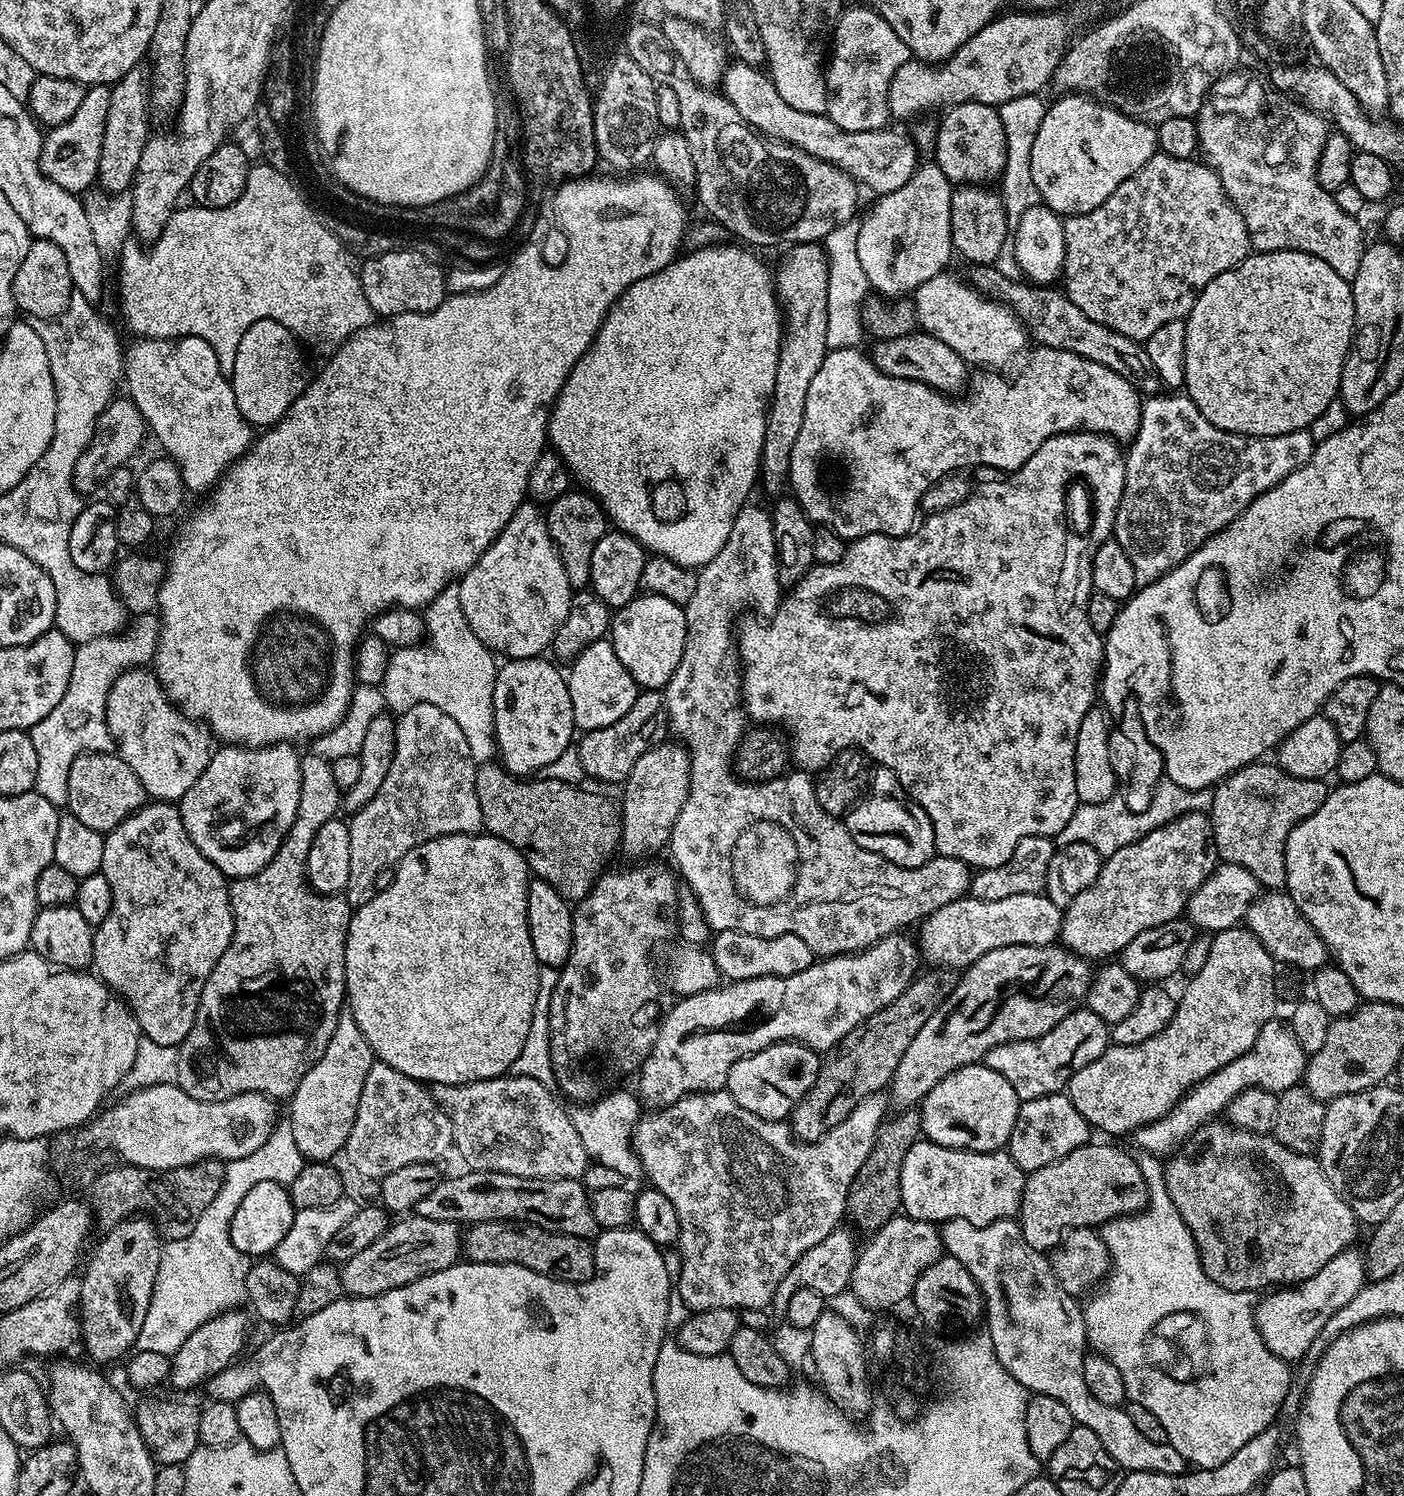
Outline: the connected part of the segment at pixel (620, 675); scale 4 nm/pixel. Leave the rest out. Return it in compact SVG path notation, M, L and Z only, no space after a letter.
M605 638L586 646L586 650L582 650L582 654L571 661L569 668L572 669L567 669L566 679L570 690L570 706L576 728L581 733L602 730L602 726L614 726L614 722L618 722L618 718L622 718L622 714L634 706L638 685L630 670L622 666L618 654L614 654L611 639Z

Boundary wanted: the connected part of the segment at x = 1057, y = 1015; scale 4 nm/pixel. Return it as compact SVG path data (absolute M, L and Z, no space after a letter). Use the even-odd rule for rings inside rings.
M1059 943L1042 946L1002 946L982 954L969 968L963 969L953 992L934 1010L925 1026L915 1035L910 1046L898 1062L890 1083L890 1100L897 1109L912 1110L919 1105L946 1074L958 1070L967 1064L979 1064L994 1046L1019 1040L1037 1040L1042 1038L1062 1018L1066 1018L1085 1003L1088 988L1092 984L1094 968L1083 956L1074 954Z

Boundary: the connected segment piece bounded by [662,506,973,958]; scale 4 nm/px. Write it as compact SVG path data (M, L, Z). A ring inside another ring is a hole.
M752 507L741 508L740 513L734 518L730 538L726 538L726 546L722 546L722 550L718 550L716 557L696 572L694 598L690 598L690 602L683 605L686 614L686 646L682 650L682 662L678 662L678 670L674 670L670 682L662 690L664 704L668 707L668 723L671 731L674 733L675 739L689 751L689 796L686 798L685 805L682 806L681 813L678 814L677 821L674 822L670 841L673 860L671 863L674 868L674 863L676 863L677 869L675 868L675 871L678 873L679 879L683 883L684 880L688 883L687 891L696 897L708 927L713 933L722 930L738 930L742 934L758 934L762 938L774 938L778 934L798 934L798 938L802 938L802 942L806 942L806 946L810 946L810 950L817 957L847 956L874 946L882 938L907 929L904 928L907 924L914 923L913 925L915 925L917 922L923 921L924 917L934 914L934 910L961 899L969 891L973 873L967 864L939 854L933 856L922 866L903 868L862 846L858 846L858 842L854 842L854 838L850 838L843 819L826 814L826 810L822 810L822 806L818 806L813 777L803 770L792 770L783 776L767 780L761 784L749 784L748 781L741 780L733 772L732 758L736 755L736 747L740 745L741 740L746 735L746 727L744 728L746 713L742 707L741 685L737 681L735 684L731 674L728 673L728 655L731 652L733 655L734 652L734 624L732 628L732 619L735 618L736 612L744 612L747 608L753 608L756 612L765 612L765 617L771 618L776 609L779 608L782 599L782 585L776 559L776 539L774 538L772 518L767 507Z

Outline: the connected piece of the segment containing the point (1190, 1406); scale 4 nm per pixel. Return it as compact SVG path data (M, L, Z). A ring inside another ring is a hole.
M1137 1151L1135 1157L1138 1166L1142 1170L1142 1178L1148 1183L1148 1205L1144 1207L1143 1212L1138 1212L1131 1216L1119 1216L1118 1219L1108 1221L1107 1224L1099 1229L1100 1237L1104 1240L1104 1245L1110 1249L1110 1271L1103 1281L1102 1287L1095 1293L1097 1296L1094 1297L1088 1305L1085 1303L1082 1308L1084 1313L1084 1332L1088 1335L1087 1347L1091 1349L1093 1353L1104 1356L1110 1362L1114 1362L1114 1366L1118 1366L1118 1370L1122 1374L1122 1382L1126 1382L1128 1400L1138 1406L1146 1406L1146 1410L1150 1410L1150 1414L1154 1414L1154 1418L1158 1418L1158 1422L1162 1422L1162 1427L1166 1430L1168 1443L1172 1444L1175 1450L1178 1450L1178 1453L1189 1465L1195 1466L1196 1468L1222 1466L1222 1462L1226 1462L1226 1458L1230 1458L1230 1454L1234 1454L1242 1446L1246 1446L1246 1442L1250 1442L1250 1438L1254 1438L1258 1435L1263 1428L1269 1427L1269 1425L1275 1421L1272 1419L1274 1419L1279 1412L1282 1412L1284 1408L1284 1399L1288 1397L1288 1393L1293 1387L1292 1372L1288 1369L1291 1367L1289 1361L1278 1358L1270 1351L1257 1325L1254 1326L1254 1332L1259 1332L1259 1334L1256 1336L1254 1336L1254 1334L1248 1334L1246 1342L1242 1342L1242 1350L1244 1350L1244 1352L1240 1352L1240 1356L1236 1356L1236 1360L1238 1360L1236 1372L1222 1372L1222 1380L1212 1380L1212 1386L1196 1386L1196 1388L1182 1386L1182 1384L1176 1384L1176 1382L1172 1382L1172 1380L1166 1380L1160 1372L1148 1370L1148 1368L1144 1368L1144 1366L1140 1364L1140 1344L1142 1344L1142 1338L1144 1338L1144 1332L1148 1330L1148 1326L1154 1324L1156 1319L1160 1319L1160 1316L1172 1312L1174 1308L1182 1309L1182 1298L1180 1298L1180 1296L1182 1296L1182 1292L1184 1292L1184 1294L1188 1294L1188 1292L1186 1292L1186 1290L1178 1290L1178 1298L1176 1298L1176 1288L1180 1288L1180 1286L1198 1286L1198 1284L1200 1284L1200 1286L1210 1286L1212 1279L1208 1277L1206 1270L1202 1270L1198 1246L1194 1242L1194 1238L1190 1234L1186 1222L1182 1222L1182 1214L1178 1214L1178 1206L1174 1206L1174 1200L1170 1198L1170 1194L1166 1190L1164 1169L1161 1161L1157 1159L1157 1157L1151 1156L1149 1152Z

